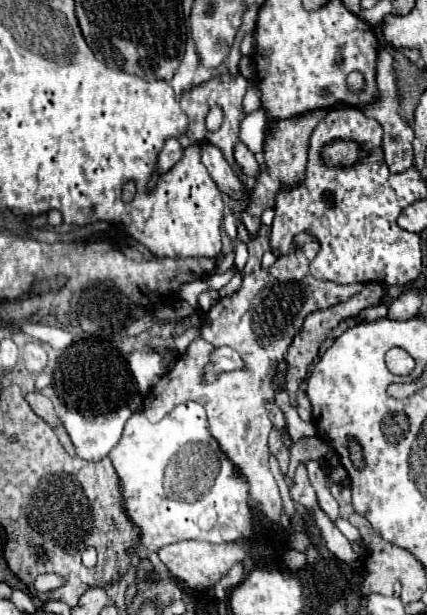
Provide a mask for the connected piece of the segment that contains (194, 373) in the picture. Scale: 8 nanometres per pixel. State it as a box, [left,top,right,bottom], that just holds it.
[143,236,363,522]

